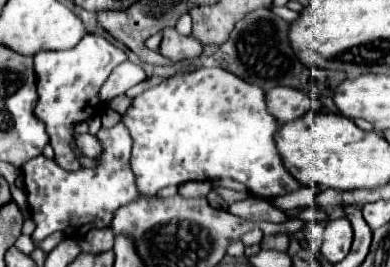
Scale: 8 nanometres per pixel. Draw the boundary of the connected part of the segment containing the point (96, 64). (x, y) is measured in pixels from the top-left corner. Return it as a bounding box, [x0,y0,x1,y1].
[34,34,128,170]

